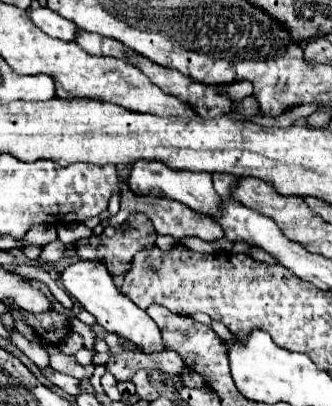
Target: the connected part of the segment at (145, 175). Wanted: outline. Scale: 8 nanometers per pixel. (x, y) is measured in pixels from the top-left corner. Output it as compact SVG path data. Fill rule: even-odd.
M157 159L135 161L131 167L129 185L131 185L131 191L137 195L159 195L159 197L175 199L175 201L181 201L183 205L191 207L193 211L213 211L213 207L217 207L217 199L219 199L219 195L213 189L213 183L211 183L211 173L177 171Z

